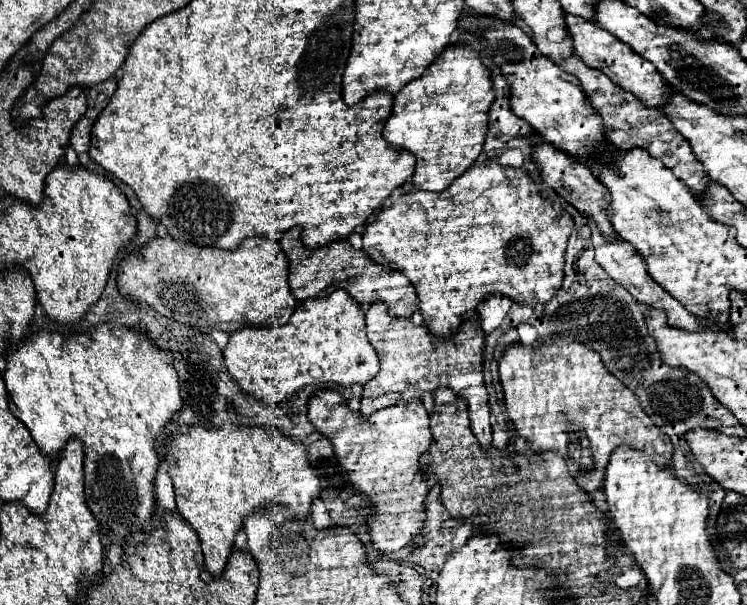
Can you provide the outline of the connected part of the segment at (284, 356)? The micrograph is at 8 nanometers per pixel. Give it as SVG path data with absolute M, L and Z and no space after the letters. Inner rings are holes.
M343 289L323 299L301 301L285 325L243 327L231 333L223 359L239 389L267 405L279 405L313 383L365 387L379 371L377 353L365 335L365 313Z

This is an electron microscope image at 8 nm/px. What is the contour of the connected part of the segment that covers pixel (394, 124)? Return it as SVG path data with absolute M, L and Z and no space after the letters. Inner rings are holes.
M451 45L439 55L429 71L407 83L393 101L391 117L385 123L383 139L407 149L417 159L413 187L421 191L445 191L479 157L487 135L487 111L495 99L491 71L479 61L479 53L461 45Z

